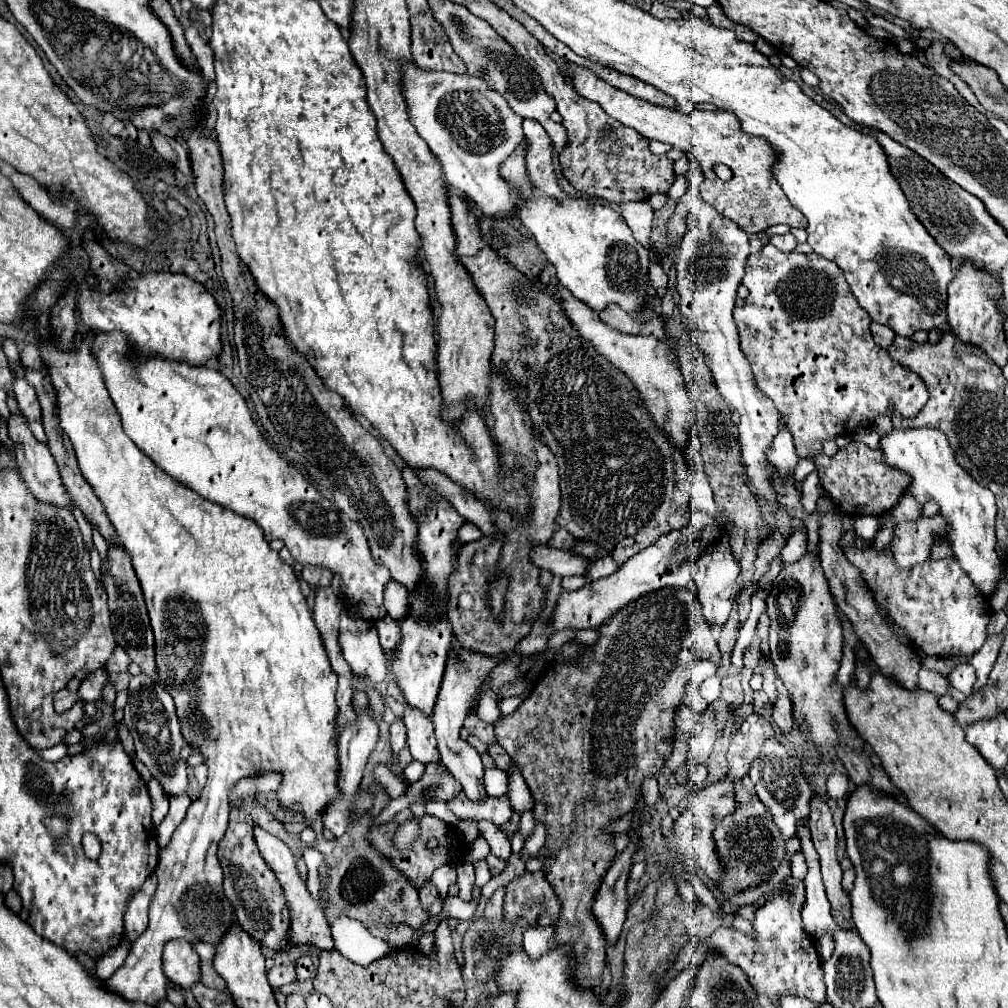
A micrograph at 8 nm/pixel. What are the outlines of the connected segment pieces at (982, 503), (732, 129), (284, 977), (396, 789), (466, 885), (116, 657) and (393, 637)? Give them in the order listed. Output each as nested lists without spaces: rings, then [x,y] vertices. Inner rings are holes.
[[[915,427],[915,429],[893,429],[879,441],[883,451],[883,461],[907,475],[911,475],[909,493],[923,505],[927,501],[937,501],[941,513],[949,521],[947,541],[955,551],[955,559],[969,573],[983,595],[991,595],[999,583],[1001,561],[995,551],[995,495],[979,487],[971,475],[955,461],[955,449],[949,445],[943,431],[935,427]]]
[[[571,65],[571,83],[575,91],[589,101],[599,103],[607,115],[621,121],[625,127],[631,127],[639,131],[647,139],[657,139],[663,143],[669,143],[675,149],[681,149],[683,153],[689,153],[701,163],[703,169],[703,191],[701,197],[709,205],[713,205],[721,215],[733,219],[739,223],[741,229],[747,233],[765,231],[773,225],[785,223],[789,227],[807,227],[807,219],[785,199],[781,187],[777,185],[773,177],[773,165],[777,163],[775,149],[759,137],[747,135],[741,131],[739,119],[733,113],[727,111],[693,111],[691,115],[685,115],[681,111],[671,111],[659,105],[653,105],[649,101],[635,99],[633,95],[627,95],[625,91],[617,91],[603,79],[599,79],[593,71]],[[715,163],[725,163],[733,171],[731,181],[721,181],[713,173]]]
[[[273,965],[267,976],[272,987],[280,988],[295,979],[295,965]]]
[[[383,764],[377,765],[374,769],[374,777],[380,784],[383,791],[388,792],[390,799],[396,799],[404,795],[409,785],[395,776],[387,776],[387,767]]]
[[[471,861],[457,863],[457,885],[459,885],[459,897],[463,901],[471,901],[471,889],[475,885],[475,869]]]
[[[117,645],[115,651],[113,651],[113,655],[109,657],[109,661],[107,661],[107,665],[105,665],[105,671],[109,671],[111,675],[113,675],[113,673],[125,673],[129,663],[131,663],[131,659],[129,659],[129,655],[125,653],[125,647],[123,647],[123,645]]]
[[[385,615],[383,619],[379,619],[379,623],[375,623],[375,629],[379,633],[379,639],[383,639],[385,653],[393,653],[397,641],[399,641],[399,627],[397,627],[397,623],[389,615]]]

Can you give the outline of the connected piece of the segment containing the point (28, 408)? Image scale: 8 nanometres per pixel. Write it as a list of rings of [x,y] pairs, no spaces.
[[[15,381],[13,391],[15,391],[21,413],[29,421],[29,427],[31,427],[33,435],[37,437],[37,441],[45,443],[47,439],[45,439],[45,431],[43,431],[43,423],[41,423],[41,407],[39,407],[35,389],[27,381]]]

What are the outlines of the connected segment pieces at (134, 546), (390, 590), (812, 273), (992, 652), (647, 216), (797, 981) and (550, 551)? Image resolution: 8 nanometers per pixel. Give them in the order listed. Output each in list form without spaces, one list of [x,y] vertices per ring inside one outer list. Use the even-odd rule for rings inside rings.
[[[83,339],[75,351],[61,351],[55,345],[39,341],[41,357],[49,367],[53,387],[57,389],[61,429],[69,435],[79,467],[91,483],[95,495],[101,499],[109,521],[113,523],[119,541],[131,551],[133,567],[143,587],[151,627],[155,633],[155,663],[159,681],[175,699],[183,739],[193,751],[203,755],[207,765],[207,785],[197,801],[187,809],[185,819],[175,829],[171,843],[161,851],[155,875],[159,879],[157,891],[149,907],[147,931],[131,941],[127,959],[107,987],[121,993],[125,999],[157,1005],[165,999],[169,979],[161,969],[161,949],[169,939],[185,939],[189,943],[205,941],[217,945],[221,935],[233,925],[235,911],[223,895],[223,873],[217,859],[217,845],[228,827],[231,787],[251,773],[281,773],[281,787],[277,801],[281,809],[299,813],[307,821],[321,821],[319,817],[339,795],[339,753],[337,753],[337,675],[329,665],[327,651],[315,627],[307,599],[299,589],[295,571],[281,561],[263,535],[263,529],[219,503],[213,503],[183,483],[159,469],[123,431],[115,403],[111,401],[97,361],[91,355],[91,339]],[[195,605],[203,615],[207,645],[201,657],[195,657]]]
[[[389,581],[385,587],[385,609],[387,613],[397,621],[405,617],[405,609],[407,609],[407,589],[397,583],[397,581]]]
[[[767,243],[749,255],[743,285],[749,289],[749,295],[745,305],[733,311],[741,351],[751,363],[757,387],[773,399],[783,415],[783,425],[793,435],[799,457],[815,457],[823,451],[823,441],[847,435],[849,429],[855,431],[861,425],[873,425],[879,415],[893,415],[891,405],[903,417],[913,417],[927,403],[929,395],[923,381],[913,371],[895,363],[889,353],[873,341],[869,331],[871,317],[859,307],[833,261],[817,253],[783,253]]]
[[[993,633],[987,637],[985,645],[969,659],[969,663],[975,667],[977,671],[977,683],[973,689],[981,689],[991,673],[991,667],[997,659],[997,653],[999,653],[999,647],[1003,645],[1003,633]]]
[[[631,201],[631,203],[623,203],[621,205],[621,215],[627,221],[627,225],[631,227],[635,239],[645,245],[651,251],[651,225],[653,225],[653,209],[647,201]]]
[[[793,875],[785,877],[785,891],[777,897],[771,897],[763,907],[757,909],[753,919],[755,937],[747,937],[745,933],[729,927],[719,927],[705,945],[705,951],[721,953],[723,959],[741,967],[751,983],[751,989],[757,995],[765,995],[771,999],[775,1007],[779,1007],[779,999],[783,995],[807,997],[811,1001],[825,1001],[825,981],[821,959],[817,955],[817,941],[809,937],[803,929],[801,909],[805,905],[805,883],[803,879],[795,879]]]
[[[549,543],[537,545],[531,549],[531,561],[535,561],[535,565],[539,569],[549,569],[555,575],[561,577],[569,577],[569,575],[585,575],[589,561],[581,555],[563,551],[563,549],[555,549]]]

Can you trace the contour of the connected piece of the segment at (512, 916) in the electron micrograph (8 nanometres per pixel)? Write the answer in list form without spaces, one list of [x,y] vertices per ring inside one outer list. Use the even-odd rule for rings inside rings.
[[[525,871],[521,877],[513,879],[507,885],[507,893],[505,893],[505,905],[503,905],[503,915],[509,921],[519,921],[519,917],[527,920],[530,926],[548,926],[554,924],[559,919],[561,913],[561,903],[553,891],[553,887],[549,885],[545,871]]]

